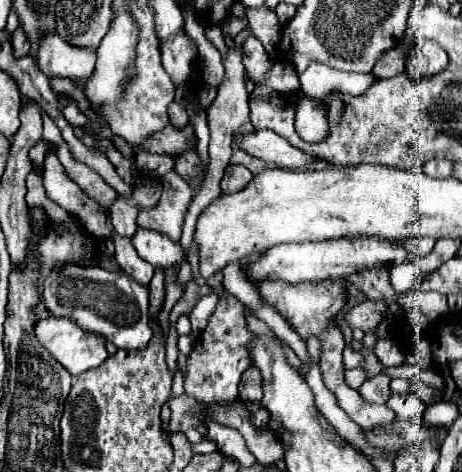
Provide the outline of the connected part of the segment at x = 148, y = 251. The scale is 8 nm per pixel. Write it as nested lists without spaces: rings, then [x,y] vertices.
[[[139,228],[131,242],[137,254],[153,268],[167,270],[173,266],[181,266],[185,262],[185,250],[181,248],[181,244],[173,242],[169,236],[161,232]]]

